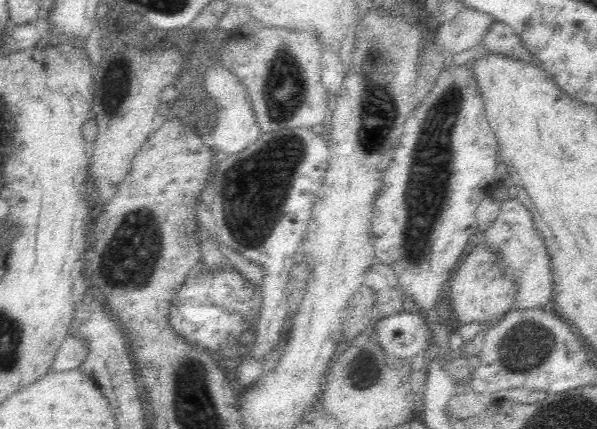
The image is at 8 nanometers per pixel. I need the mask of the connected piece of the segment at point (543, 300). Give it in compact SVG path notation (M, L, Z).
M516 198L501 200L501 209L492 228L486 230L486 241L496 254L504 255L501 262L504 276L515 280L519 286L515 296L514 308L528 310L531 308L549 308L552 300L552 278L550 278L550 260L546 258L546 248L540 238L536 238L536 230L532 228L530 214Z

